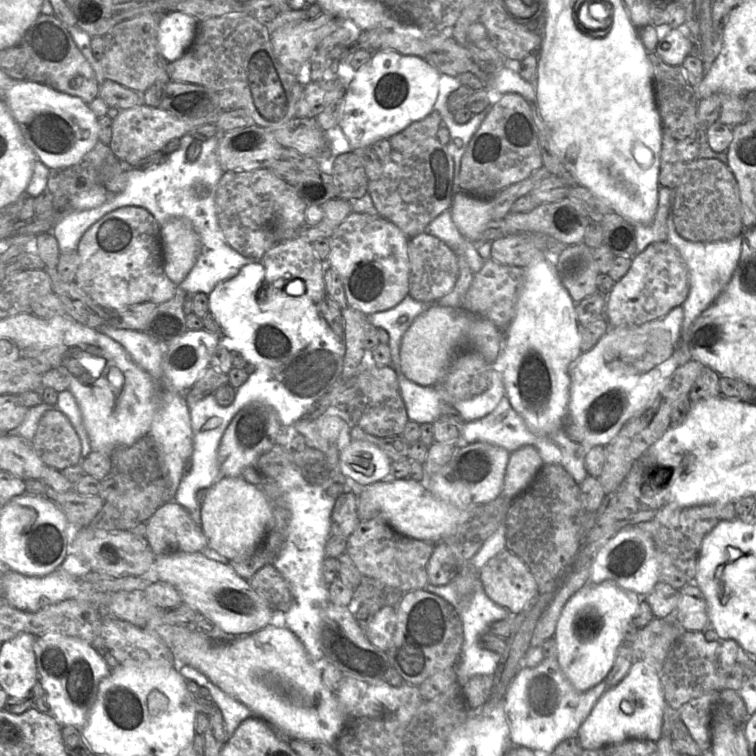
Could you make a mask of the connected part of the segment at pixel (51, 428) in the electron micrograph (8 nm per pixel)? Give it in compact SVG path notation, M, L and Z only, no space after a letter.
M57 408L42 415L32 445L47 467L60 471L81 463L78 435L68 418Z

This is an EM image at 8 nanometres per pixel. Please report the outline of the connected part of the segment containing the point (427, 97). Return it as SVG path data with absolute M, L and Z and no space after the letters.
M377 50L373 52L369 61L362 68L356 70L355 72L351 72L351 75L347 75L347 86L344 89L340 104L340 117L337 126L346 137L350 146L350 151L369 148L376 141L380 139L388 139L392 135L409 126L411 123L419 121L429 115L434 110L434 105L439 94L439 79L440 73L428 62L418 56L402 55L393 50Z

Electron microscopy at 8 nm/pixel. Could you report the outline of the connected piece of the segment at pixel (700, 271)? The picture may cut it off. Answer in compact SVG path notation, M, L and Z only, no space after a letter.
M743 234L730 240L716 242L693 242L683 237L672 239L672 242L678 245L690 275L689 293L682 304L684 312L682 332L688 330L730 281L741 257L743 239Z

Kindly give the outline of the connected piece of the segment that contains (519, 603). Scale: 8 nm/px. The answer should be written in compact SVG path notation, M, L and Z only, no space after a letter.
M506 549L491 558L478 577L488 597L512 615L524 612L538 596L537 583L528 566Z

